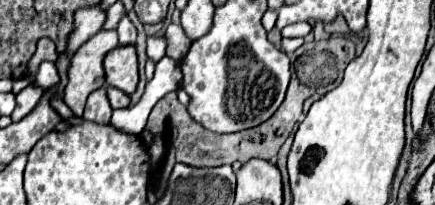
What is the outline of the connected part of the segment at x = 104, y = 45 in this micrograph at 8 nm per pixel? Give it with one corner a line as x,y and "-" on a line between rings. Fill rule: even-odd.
100,30
84,46
80,46
72,66
68,70
68,86
64,90
64,102
80,118
86,98
90,92
106,84
104,78
104,56
118,46
116,30

